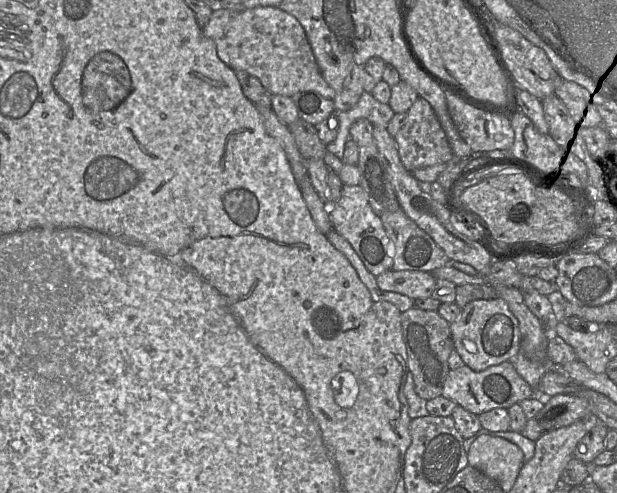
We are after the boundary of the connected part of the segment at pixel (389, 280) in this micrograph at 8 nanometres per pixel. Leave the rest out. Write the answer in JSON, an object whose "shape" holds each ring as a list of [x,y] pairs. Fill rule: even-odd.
{"shape":[[[388,270],[376,277],[378,287],[384,291],[403,294],[412,300],[432,297],[436,279],[430,272]]]}

